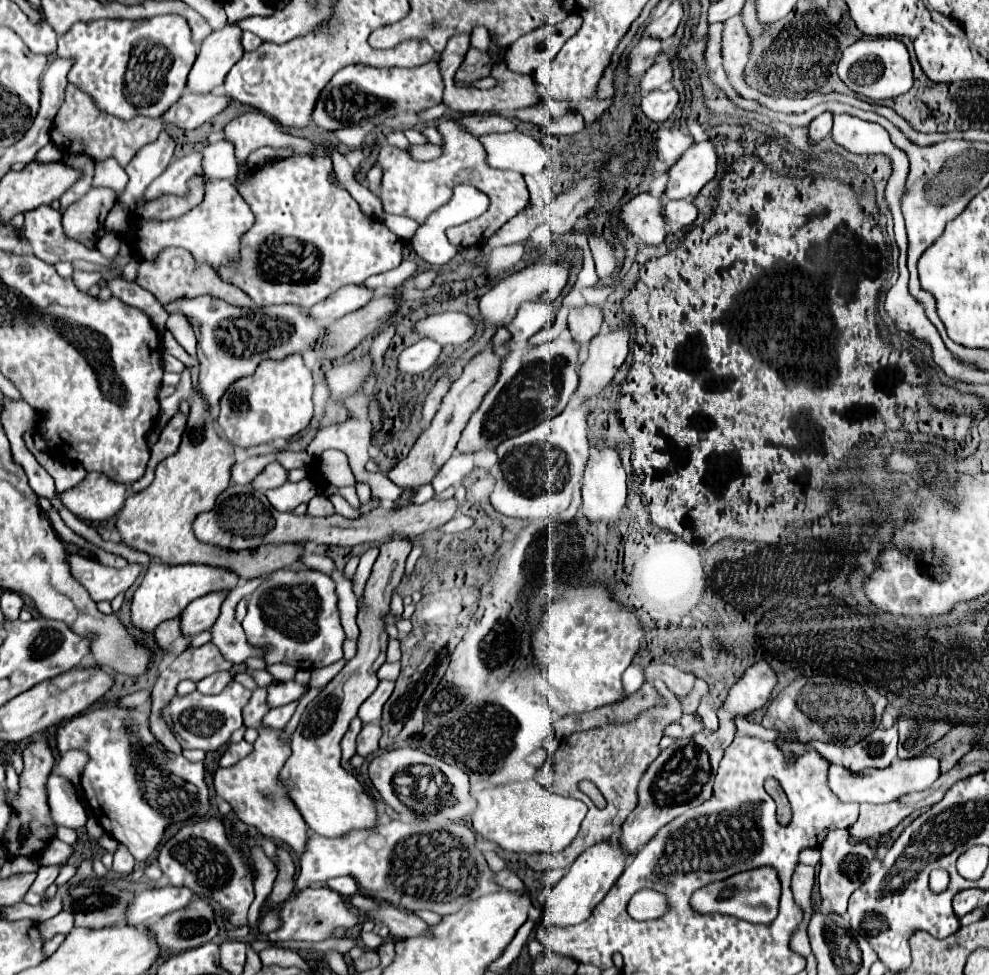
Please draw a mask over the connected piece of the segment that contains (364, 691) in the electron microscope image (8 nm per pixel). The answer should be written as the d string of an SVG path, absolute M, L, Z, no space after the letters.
M391 536L381 544L379 558L371 570L371 576L365 584L363 598L359 602L359 638L357 654L349 660L343 670L325 686L325 690L305 708L297 730L291 740L291 758L281 770L281 778L287 784L289 796L293 796L295 806L301 810L309 830L329 838L347 836L353 830L371 830L377 826L377 806L375 800L365 792L365 788L355 780L353 774L345 772L339 764L341 748L339 742L349 728L349 722L357 716L359 706L375 692L377 670L385 662L389 636L385 632L385 616L389 614L391 594L397 590L403 572L405 560L413 548L413 542L407 536Z

